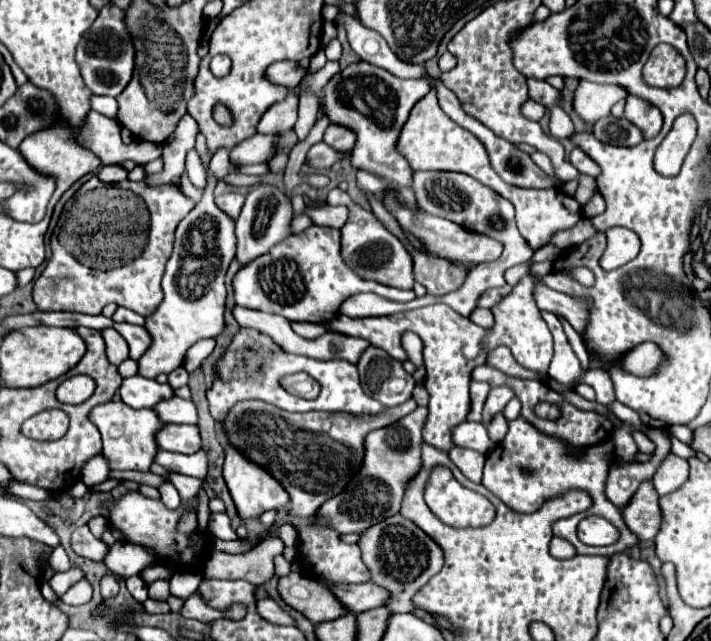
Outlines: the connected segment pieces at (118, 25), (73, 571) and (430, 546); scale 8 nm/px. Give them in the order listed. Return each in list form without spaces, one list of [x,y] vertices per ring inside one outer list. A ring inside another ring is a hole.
[[[106,4],[98,18],[94,20],[92,28],[82,36],[78,48],[76,48],[76,64],[80,66],[80,74],[84,78],[84,84],[92,94],[104,94],[104,96],[118,96],[126,84],[132,78],[134,68],[134,52],[132,52],[132,40],[126,32],[126,26],[122,22],[124,10],[116,8],[114,4]]]
[[[72,566],[68,572],[58,572],[58,574],[54,574],[50,580],[48,580],[48,584],[52,586],[52,590],[58,594],[58,596],[62,596],[72,584],[76,584],[80,578],[86,578],[86,574],[82,572],[82,568],[78,568],[78,566]]]
[[[394,514],[360,534],[358,546],[362,550],[362,560],[368,564],[372,572],[370,582],[388,588],[390,596],[386,600],[386,608],[392,612],[410,612],[414,610],[412,596],[428,584],[428,580],[440,572],[444,564],[442,550],[410,520],[402,514]]]

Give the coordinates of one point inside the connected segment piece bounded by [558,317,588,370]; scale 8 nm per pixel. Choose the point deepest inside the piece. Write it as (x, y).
(575, 340)

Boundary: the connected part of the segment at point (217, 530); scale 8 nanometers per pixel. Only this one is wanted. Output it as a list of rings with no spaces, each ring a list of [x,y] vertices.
[[[216,512],[210,516],[208,522],[208,532],[220,540],[238,540],[236,532],[230,528],[230,520],[224,512]]]

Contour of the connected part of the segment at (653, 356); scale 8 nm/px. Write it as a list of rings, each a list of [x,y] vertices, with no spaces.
[[[644,342],[644,344],[636,346],[622,360],[624,368],[632,374],[638,374],[638,376],[652,374],[660,362],[662,362],[662,354],[660,354],[658,346],[652,342]]]

